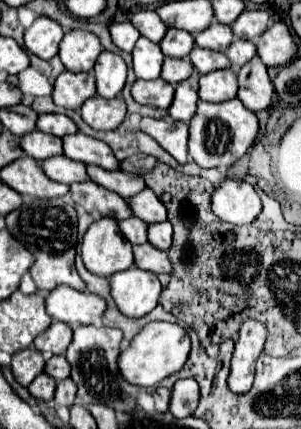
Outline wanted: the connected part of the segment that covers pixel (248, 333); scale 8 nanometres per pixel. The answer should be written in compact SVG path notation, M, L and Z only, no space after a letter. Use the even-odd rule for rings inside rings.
M245 321L239 331L239 339L235 341L235 351L231 359L231 373L227 377L227 387L233 393L247 393L253 385L255 375L255 361L263 351L267 333L263 323L259 321Z

